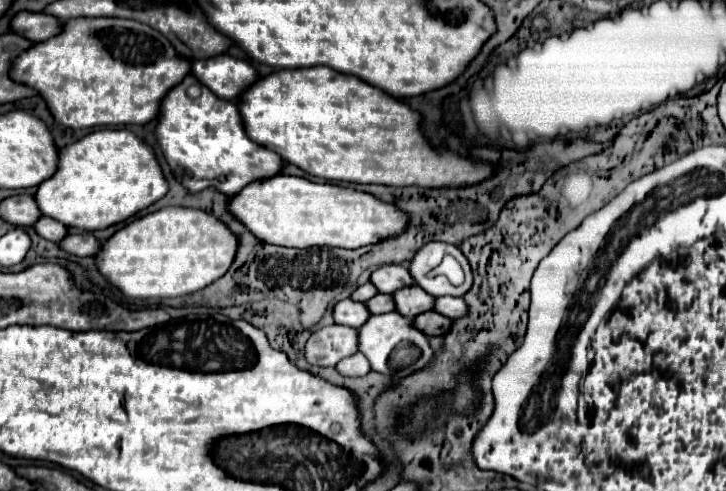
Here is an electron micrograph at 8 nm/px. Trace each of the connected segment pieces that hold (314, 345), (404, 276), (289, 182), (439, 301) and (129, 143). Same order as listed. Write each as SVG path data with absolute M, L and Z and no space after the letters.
M327 325L315 329L305 343L305 361L317 367L333 367L357 349L357 329L345 325Z
M383 265L371 273L369 281L379 289L379 293L393 293L393 289L413 285L405 265Z
M273 175L267 179L257 179L249 185L245 185L237 195L229 197L227 211L245 225L259 241L273 243L273 245L285 245L285 247L345 247L345 249L357 249L359 245L371 245L375 241L381 241L383 237L391 237L403 229L403 213L395 209L395 205L383 203L375 199L369 193L339 187L333 183L313 183L303 177L291 177L291 175Z
M437 297L433 311L441 313L449 319L455 319L455 317L461 317L463 313L467 313L467 307L463 305L463 299L459 299L459 297Z
M101 129L59 149L57 171L35 193L39 211L67 227L107 229L149 207L167 193L167 181L151 147L127 129Z

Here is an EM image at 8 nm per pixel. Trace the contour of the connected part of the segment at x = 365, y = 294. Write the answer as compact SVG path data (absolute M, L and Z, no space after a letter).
M365 283L365 285L357 287L357 289L351 293L351 299L365 303L365 301L369 301L373 295L377 295L377 289L375 289L371 283Z

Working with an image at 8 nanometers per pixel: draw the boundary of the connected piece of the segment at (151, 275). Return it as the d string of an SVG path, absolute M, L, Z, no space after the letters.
M165 207L155 213L149 213L145 217L133 219L119 231L115 231L109 239L105 239L99 245L99 251L95 255L95 263L99 273L117 287L123 295L133 299L165 299L165 297L181 297L195 293L221 275L227 273L229 265L233 263L237 251L235 235L215 217L207 215L199 209L187 209L187 207Z

